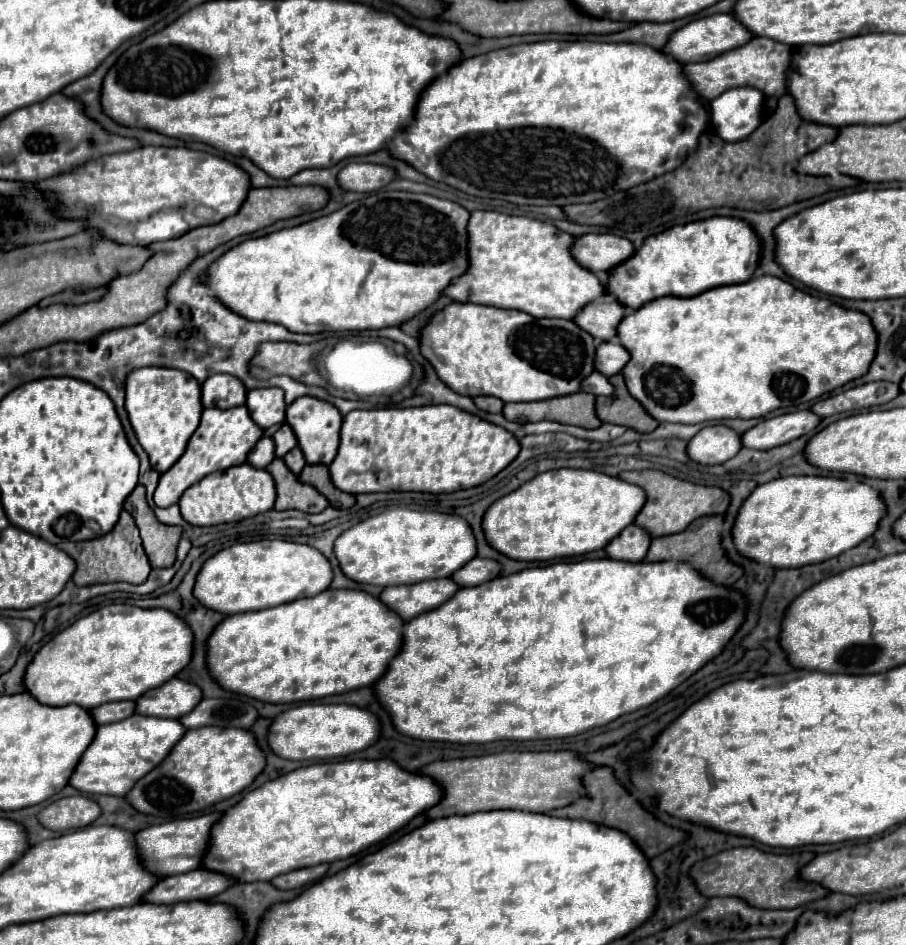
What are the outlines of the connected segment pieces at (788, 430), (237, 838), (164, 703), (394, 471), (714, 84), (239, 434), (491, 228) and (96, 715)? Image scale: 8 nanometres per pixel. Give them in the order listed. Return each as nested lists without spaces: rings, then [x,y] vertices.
[[[800,410],[792,414],[774,416],[768,420],[762,420],[754,428],[746,430],[740,440],[744,448],[754,450],[770,450],[776,446],[782,446],[794,438],[800,438],[808,432],[812,432],[818,426],[820,418],[812,414],[810,410]]]
[[[342,760],[342,762],[324,762],[324,764],[304,766],[304,768],[298,768],[294,772],[288,772],[284,776],[278,776],[274,780],[268,780],[266,784],[248,792],[238,804],[234,804],[232,808],[226,810],[224,818],[220,818],[220,826],[216,826],[216,830],[212,830],[212,854],[208,854],[208,858],[204,858],[202,868],[210,870],[210,872],[226,874],[236,882],[258,882],[258,880],[268,882],[274,876],[280,876],[280,874],[286,874],[286,872],[292,872],[292,870],[298,870],[298,868],[316,866],[316,864],[324,864],[324,862],[334,862],[334,860],[342,860],[342,858],[348,858],[352,854],[358,854],[360,850],[372,846],[374,842],[380,842],[380,840],[388,838],[390,832],[396,832],[398,828],[402,828],[416,814],[434,806],[440,798],[442,798],[442,790],[436,782],[432,782],[432,778],[420,776],[420,774],[414,774],[414,772],[406,772],[394,760]]]
[[[172,678],[172,682],[166,682],[156,690],[148,690],[148,694],[142,694],[136,700],[136,714],[176,720],[188,714],[200,700],[202,692],[198,686],[180,678]]]
[[[440,404],[422,408],[378,408],[378,410],[352,410],[344,416],[340,448],[332,462],[332,482],[348,494],[368,492],[456,492],[484,484],[502,472],[520,454],[520,442],[502,426],[484,422],[460,408]]]
[[[756,36],[756,38],[748,40],[744,46],[728,50],[708,62],[686,64],[684,76],[688,78],[688,84],[692,86],[692,90],[696,90],[696,94],[700,94],[706,100],[714,100],[722,92],[726,92],[730,88],[738,88],[738,86],[752,86],[752,88],[760,90],[764,96],[780,98],[782,94],[786,94],[786,82],[784,82],[786,76],[784,74],[786,74],[786,68],[790,66],[794,50],[796,48],[792,48],[788,44],[780,44],[776,40]]]
[[[236,406],[228,410],[220,408],[206,408],[202,412],[202,420],[198,430],[192,434],[186,452],[180,456],[180,460],[160,476],[158,488],[154,492],[154,502],[160,508],[178,504],[180,496],[184,494],[186,488],[190,488],[194,482],[202,480],[204,476],[218,472],[218,470],[228,470],[232,466],[244,464],[248,452],[254,448],[254,444],[262,438],[262,428],[252,422],[248,408],[246,406]]]
[[[490,210],[470,212],[470,268],[444,290],[444,296],[456,302],[522,310],[534,318],[572,320],[588,302],[606,294],[604,282],[574,262],[570,252],[574,240],[574,236],[558,230],[550,222]]]
[[[110,702],[110,704],[102,704],[98,708],[90,710],[92,720],[96,722],[96,726],[102,724],[112,724],[112,722],[120,722],[128,716],[134,714],[134,702]]]

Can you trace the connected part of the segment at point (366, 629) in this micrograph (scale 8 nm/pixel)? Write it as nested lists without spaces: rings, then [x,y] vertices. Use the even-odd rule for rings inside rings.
[[[328,588],[312,598],[300,598],[260,612],[244,612],[224,618],[206,640],[206,666],[222,690],[270,704],[306,702],[372,686],[400,650],[402,628],[404,622],[378,598],[360,590]]]

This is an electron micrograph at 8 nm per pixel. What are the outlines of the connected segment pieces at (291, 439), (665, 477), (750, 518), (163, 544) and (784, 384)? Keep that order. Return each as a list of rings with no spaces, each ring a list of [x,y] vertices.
[[[284,422],[280,426],[280,430],[274,434],[274,442],[276,442],[276,456],[282,458],[286,452],[290,452],[296,446],[296,436],[292,432],[292,428]]]
[[[642,470],[642,472],[620,472],[620,478],[624,482],[636,484],[646,492],[646,504],[642,506],[642,510],[638,512],[634,524],[644,528],[652,538],[658,536],[670,536],[670,534],[678,534],[682,530],[686,530],[686,526],[700,518],[700,516],[710,516],[710,514],[724,514],[728,504],[730,504],[730,496],[714,486],[698,486],[698,484],[690,484],[686,480],[674,478],[670,474],[664,474],[660,470]]]
[[[822,476],[776,478],[772,482],[756,486],[754,492],[742,502],[732,526],[732,542],[742,556],[776,570],[818,564],[858,546],[862,540],[874,534],[880,518],[884,516],[884,506],[880,506],[880,502],[882,498],[878,492],[872,486],[860,482]]]
[[[136,486],[132,494],[124,502],[124,510],[128,510],[142,536],[144,550],[148,554],[148,560],[152,568],[168,568],[176,560],[176,546],[180,540],[180,528],[178,526],[164,526],[158,522],[156,514],[150,510],[146,496],[144,496],[144,486]]]
[[[760,276],[752,278],[742,284],[732,286],[718,286],[712,290],[706,290],[692,298],[674,298],[664,296],[648,302],[646,306],[634,310],[632,314],[624,316],[624,320],[618,326],[618,338],[620,344],[630,352],[630,362],[624,368],[624,378],[628,384],[628,390],[634,398],[640,398],[640,404],[658,420],[658,422],[680,422],[680,424],[700,424],[706,420],[722,420],[722,418],[760,418],[776,408],[782,406],[796,406],[802,402],[810,402],[822,394],[828,394],[868,372],[868,366],[872,358],[876,356],[876,330],[872,326],[872,320],[866,314],[860,314],[856,310],[846,310],[838,304],[834,304],[828,298],[812,296],[808,292],[802,292],[794,288],[790,282],[784,282],[776,276]]]

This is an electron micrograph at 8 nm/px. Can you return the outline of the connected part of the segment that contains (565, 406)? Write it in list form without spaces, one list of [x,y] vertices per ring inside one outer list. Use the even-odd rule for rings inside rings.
[[[578,392],[570,396],[550,398],[542,402],[522,402],[522,404],[506,404],[504,416],[512,422],[538,422],[538,420],[554,420],[560,424],[572,424],[582,428],[600,426],[600,418],[596,418],[596,396],[588,392]]]

